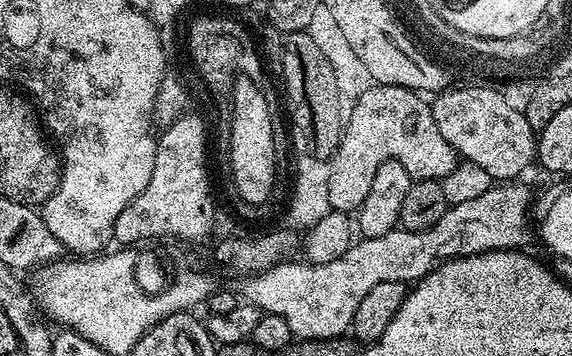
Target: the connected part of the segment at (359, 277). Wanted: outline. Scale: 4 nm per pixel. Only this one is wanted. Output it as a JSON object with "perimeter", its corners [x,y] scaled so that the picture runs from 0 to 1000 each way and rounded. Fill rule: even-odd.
{"perimeter":[[[876,511],[837,545],[837,556],[780,581],[774,612],[747,646],[689,646],[670,657],[670,669],[631,669],[612,683],[598,716],[603,781],[586,781],[586,770],[568,764],[582,747],[582,730],[570,742],[486,736],[437,772],[442,778],[418,809],[418,820],[434,851],[456,865],[458,879],[495,893],[519,955],[587,955],[615,924],[617,885],[628,848],[635,848],[649,803],[663,803],[663,792],[713,801],[740,784],[767,736],[792,730],[799,719],[881,697],[916,699],[925,674],[934,559],[934,542],[925,542],[911,511]]]}

